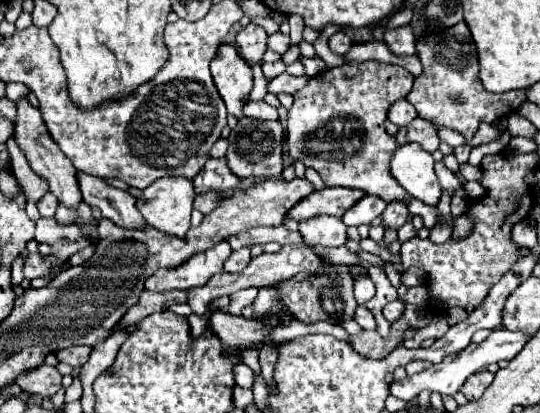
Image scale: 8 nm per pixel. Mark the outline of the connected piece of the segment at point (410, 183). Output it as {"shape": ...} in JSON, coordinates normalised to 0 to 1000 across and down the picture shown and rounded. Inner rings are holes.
{"shape":[[[750,346],[735,356],[724,380],[724,424],[761,477],[791,496],[809,496],[817,453],[802,395],[802,380],[772,346]]]}

